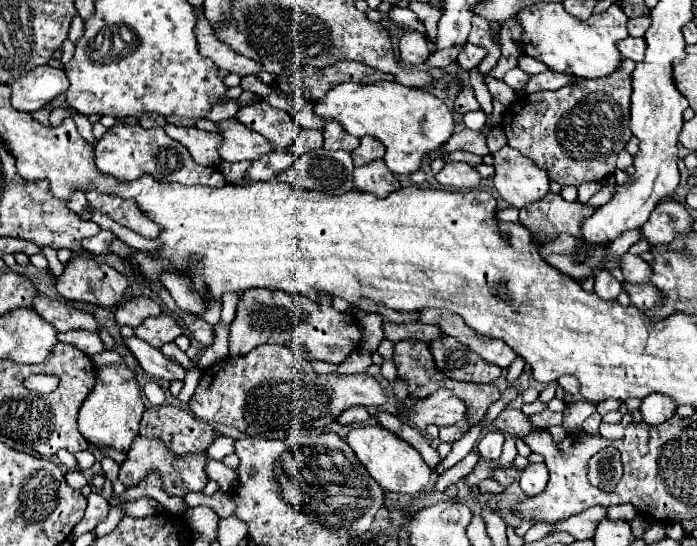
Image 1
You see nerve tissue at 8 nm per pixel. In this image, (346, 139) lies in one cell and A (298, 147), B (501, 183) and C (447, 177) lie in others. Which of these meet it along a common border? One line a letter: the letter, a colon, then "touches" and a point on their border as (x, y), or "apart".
A: touches (323, 137)
B: apart
C: apart

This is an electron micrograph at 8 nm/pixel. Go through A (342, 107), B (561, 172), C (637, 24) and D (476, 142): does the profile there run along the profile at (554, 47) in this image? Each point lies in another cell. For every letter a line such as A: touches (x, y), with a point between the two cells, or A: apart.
A: apart
B: touches (605, 76)
C: touches (627, 27)
D: apart

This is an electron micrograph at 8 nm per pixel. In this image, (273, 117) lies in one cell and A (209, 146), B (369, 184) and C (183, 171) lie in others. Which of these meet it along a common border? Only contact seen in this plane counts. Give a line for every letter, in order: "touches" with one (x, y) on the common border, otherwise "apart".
A: apart
B: apart
C: apart

